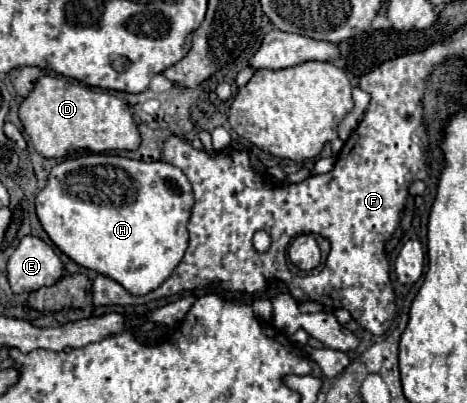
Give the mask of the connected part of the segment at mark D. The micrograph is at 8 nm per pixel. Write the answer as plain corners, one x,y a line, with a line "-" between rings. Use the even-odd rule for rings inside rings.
42,76
20,104
20,120
36,152
44,158
66,158
80,150
110,152
136,150
140,146
138,126
120,98
110,92
80,86
78,82
70,84
64,76

